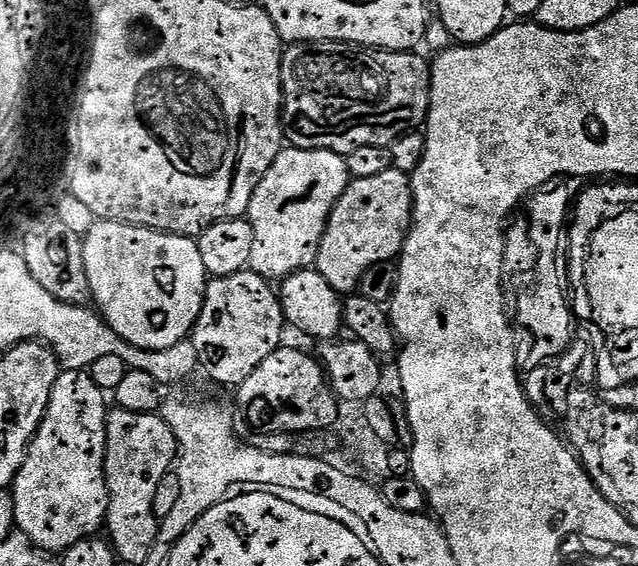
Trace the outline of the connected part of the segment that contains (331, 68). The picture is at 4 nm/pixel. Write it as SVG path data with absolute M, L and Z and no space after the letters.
M312 42L299 58L298 50L290 44L282 51L282 128L293 149L331 150L345 156L358 146L389 147L402 135L417 131L430 115L432 66L418 52L363 48L348 42Z

